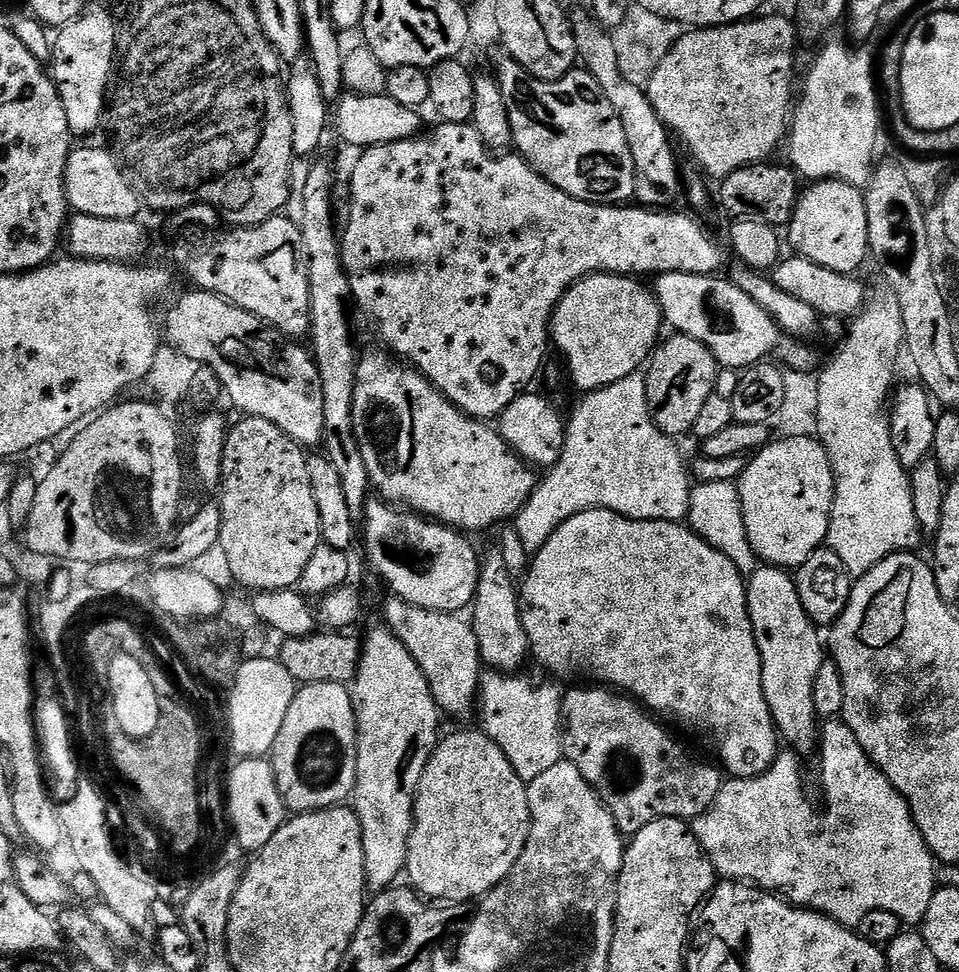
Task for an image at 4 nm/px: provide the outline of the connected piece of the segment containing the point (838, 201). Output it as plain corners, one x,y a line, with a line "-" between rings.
821,180
805,187
796,201
786,236
787,232
799,255
818,266
826,266
826,270
856,274
870,256
863,191
841,180

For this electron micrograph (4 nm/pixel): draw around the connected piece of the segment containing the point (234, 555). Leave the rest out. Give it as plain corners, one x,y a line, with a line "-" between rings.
244,416
228,433
224,447
224,474
219,488
221,536
218,548
224,551
229,574
242,587
253,588
251,591
256,594
295,589
302,578
302,570
306,570
311,555
322,543
318,506
314,502
314,490
310,490
310,470
305,449
268,420

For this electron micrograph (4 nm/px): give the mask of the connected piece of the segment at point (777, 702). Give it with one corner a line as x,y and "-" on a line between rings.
760,566
751,576
746,580
746,591
748,593
748,617
752,623
752,629
754,630
754,638
756,639
756,645
758,646
758,654
760,655
760,691
762,693
763,703
766,705
766,711
770,717
771,723
780,731
780,736
785,740
789,749
795,750
797,753
803,754
803,752
813,751
814,745
818,740
818,717
814,710
814,678
818,678
818,670
824,663
826,663
826,648
820,645
820,636
818,628
810,618
807,617
806,610
802,608
802,601
799,598
798,590
796,589
796,581
785,569
779,566

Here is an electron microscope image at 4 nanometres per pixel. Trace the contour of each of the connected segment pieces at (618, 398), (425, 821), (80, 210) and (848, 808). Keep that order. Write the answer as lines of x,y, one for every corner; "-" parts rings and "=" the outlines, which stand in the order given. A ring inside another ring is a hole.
627,376
610,386
587,393
583,399
573,410
572,417
567,417
564,449
558,462
543,473
532,496
514,517
518,542
522,542
522,550
530,554
540,552
562,522
574,518
574,514
582,514
587,508
605,508
631,520
684,522
688,519
688,503
694,487
690,479
690,468
686,460
684,464
680,457
680,448
676,445
679,443
658,430
652,421
644,376
=
475,731
456,732
453,736
448,737
445,735
437,743
435,750
432,751
432,756
426,762
426,770
422,770
422,778
416,791
416,811
412,818
412,833
408,839
406,877
408,876
409,880
407,880
407,883
421,897
427,898
432,902
479,901
490,890
494,890
494,886
501,884
506,878
506,874
510,874
510,870
514,870
514,862
518,862
518,858
522,854
522,850
526,846
528,835
530,834
532,819
530,818
530,802
528,801
528,785
526,781
518,778
514,766
510,766
510,762
506,758
506,754
502,754
502,750
498,750
498,746
489,736
484,735
483,731
=
73,147
68,156
64,175
64,193
68,195
68,206
73,213
94,218
118,218
130,220
139,217
142,201
125,178
124,171
117,164
115,155
107,147
=
836,718
829,719
825,724
828,725
825,728
823,725
822,739
818,744
818,752
820,748
820,784
824,787
824,812
819,812
812,805
811,798
804,793
804,776
800,773
799,762
796,761
798,759
797,753
792,750
784,750
781,756
779,753
773,759
772,765
765,772
760,772
757,776
728,778
721,783
712,805
690,824
696,841
700,844
700,851
707,856
717,873
729,881
747,882
755,887
763,888
765,892
773,893
787,900
789,904
795,904
813,912
827,913
829,911
828,904
832,904
832,909
830,909
832,919
844,925
845,928
855,929
856,924
862,922
862,917
865,914
870,914
870,910
890,910
890,914
898,914
898,918
905,925
919,925
930,906
930,898
935,894
938,887
938,881
936,881
937,861
926,846
922,834
916,829
912,811
908,809
908,801
887,780
885,774
880,772
872,763
871,758
867,756
862,746
859,745
858,739
851,732
850,726

